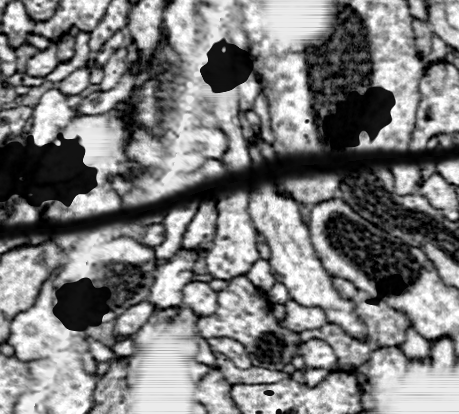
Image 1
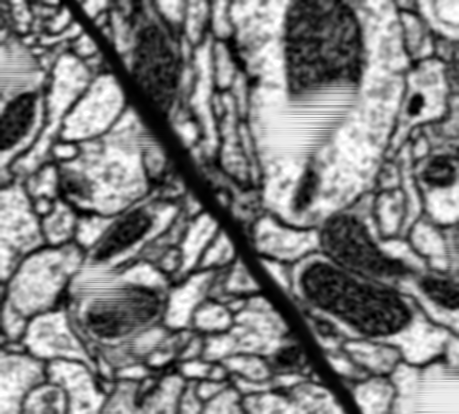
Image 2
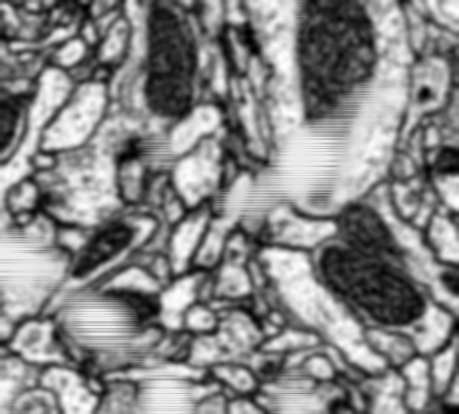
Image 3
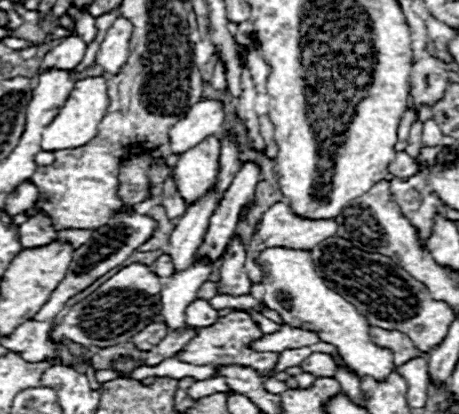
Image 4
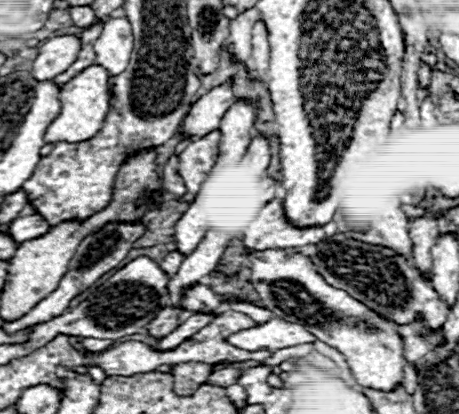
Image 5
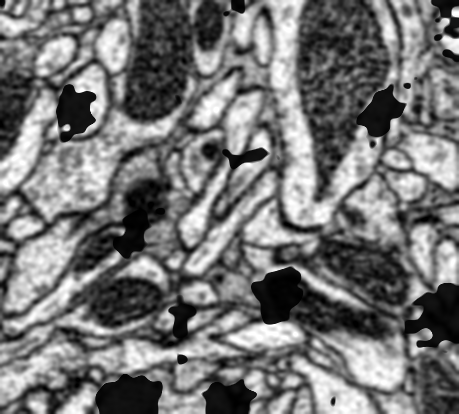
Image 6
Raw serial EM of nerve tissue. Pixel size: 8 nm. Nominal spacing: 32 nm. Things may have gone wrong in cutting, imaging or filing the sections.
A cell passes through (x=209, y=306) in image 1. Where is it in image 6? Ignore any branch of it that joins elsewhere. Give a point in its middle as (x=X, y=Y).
(x=201, y=293)

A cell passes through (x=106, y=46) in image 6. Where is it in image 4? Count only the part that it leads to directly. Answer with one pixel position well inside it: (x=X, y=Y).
(x=113, y=53)

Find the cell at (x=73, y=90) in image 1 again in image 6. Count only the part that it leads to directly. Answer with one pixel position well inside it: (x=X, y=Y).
(x=58, y=52)

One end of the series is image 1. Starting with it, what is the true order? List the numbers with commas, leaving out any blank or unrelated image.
1, 2, 3, 4, 5, 6

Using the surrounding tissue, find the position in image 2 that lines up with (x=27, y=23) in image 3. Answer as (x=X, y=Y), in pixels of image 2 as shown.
(x=41, y=14)

